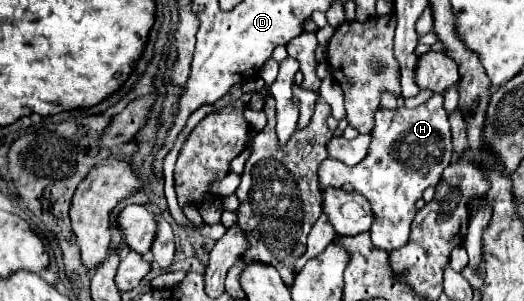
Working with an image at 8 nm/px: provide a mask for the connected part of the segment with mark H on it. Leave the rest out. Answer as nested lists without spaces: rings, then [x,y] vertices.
[[[438,94],[417,108],[401,106],[389,110],[381,106],[379,112],[375,112],[371,148],[361,164],[345,166],[339,160],[325,158],[319,168],[319,182],[321,188],[341,188],[343,184],[351,184],[355,192],[363,194],[373,210],[373,224],[369,230],[373,244],[385,252],[393,252],[409,240],[409,226],[415,218],[415,202],[421,198],[425,188],[439,184],[441,174],[451,160],[451,128],[447,122],[444,97]]]

